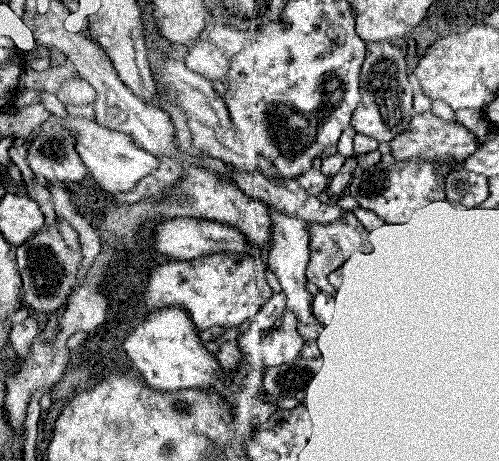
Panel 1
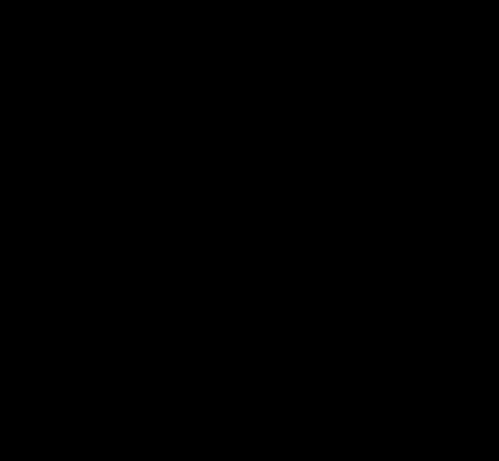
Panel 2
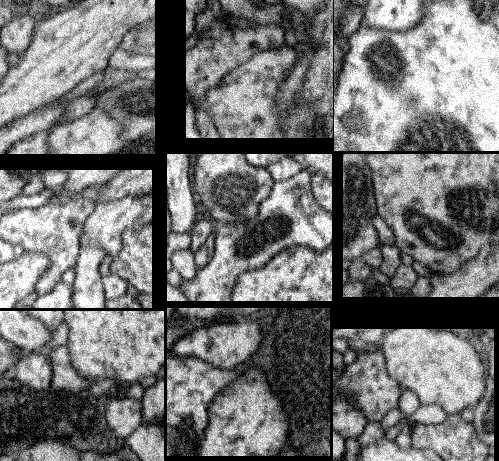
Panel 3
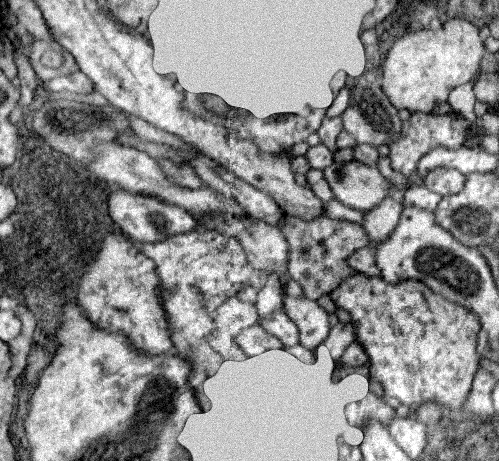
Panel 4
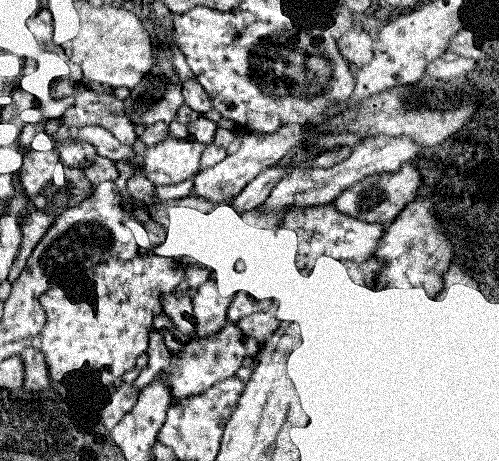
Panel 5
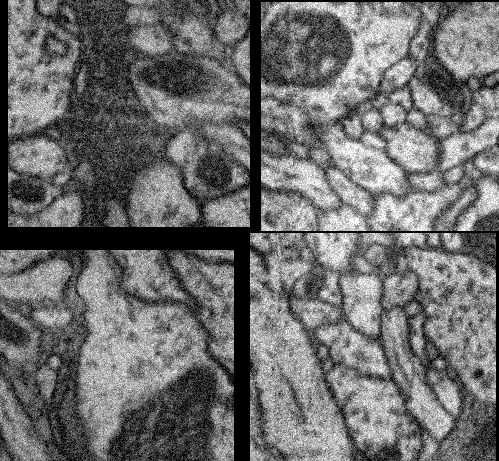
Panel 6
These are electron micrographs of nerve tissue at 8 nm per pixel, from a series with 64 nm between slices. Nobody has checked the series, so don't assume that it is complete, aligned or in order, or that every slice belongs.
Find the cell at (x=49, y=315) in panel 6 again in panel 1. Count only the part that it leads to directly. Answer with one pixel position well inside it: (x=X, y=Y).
(x=22, y=335)

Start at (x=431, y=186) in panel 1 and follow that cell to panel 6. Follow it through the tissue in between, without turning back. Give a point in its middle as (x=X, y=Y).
(x=416, y=150)

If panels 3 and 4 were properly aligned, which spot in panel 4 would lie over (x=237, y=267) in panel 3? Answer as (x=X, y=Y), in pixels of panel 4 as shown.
(x=469, y=298)

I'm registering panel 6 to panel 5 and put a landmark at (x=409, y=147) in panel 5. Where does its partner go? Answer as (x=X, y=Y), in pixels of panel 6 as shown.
(x=178, y=122)

